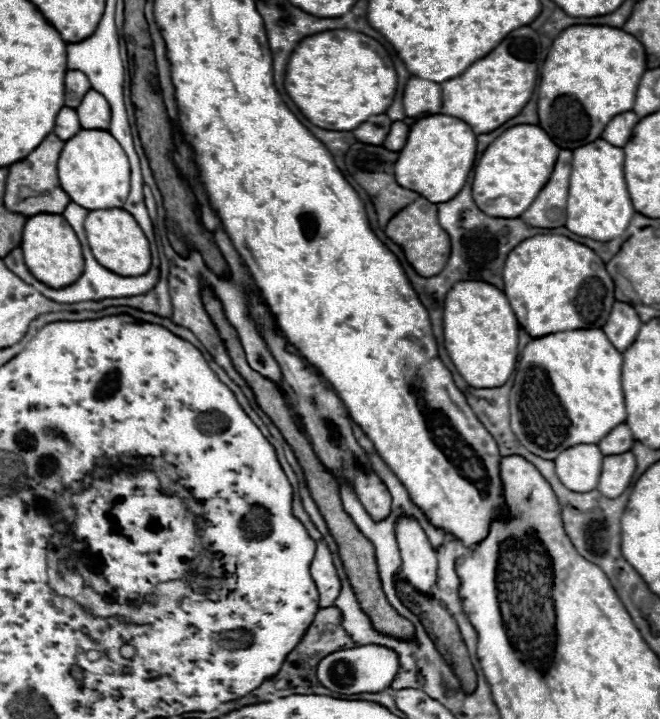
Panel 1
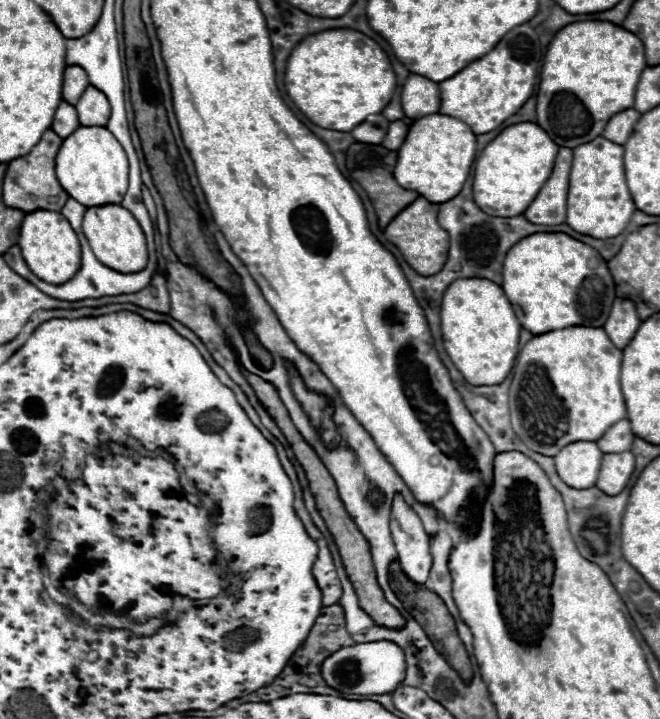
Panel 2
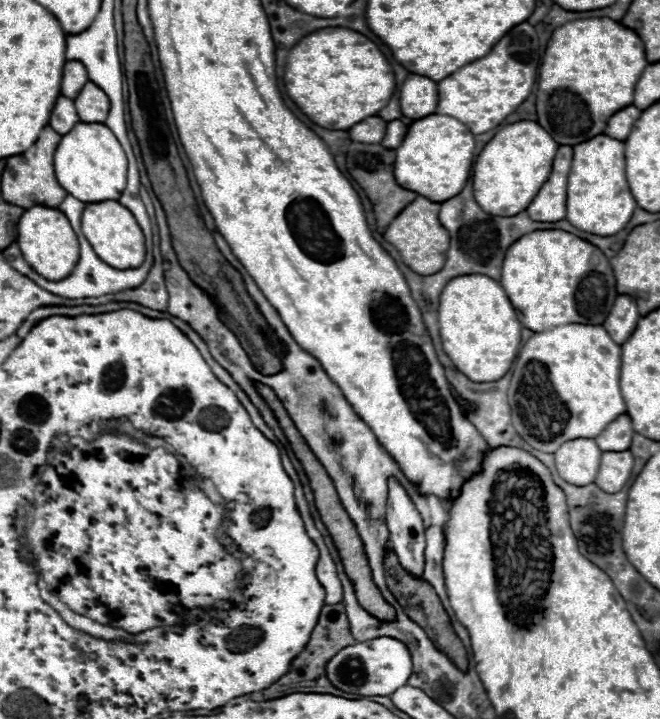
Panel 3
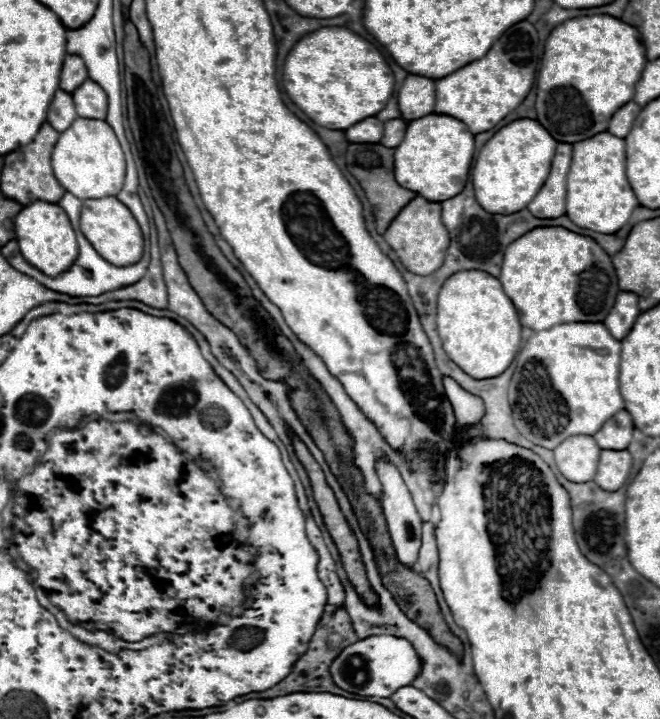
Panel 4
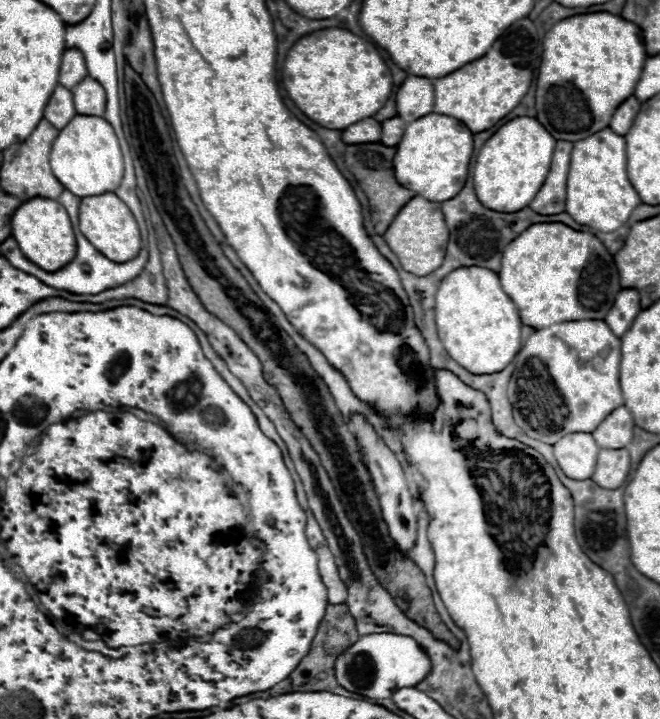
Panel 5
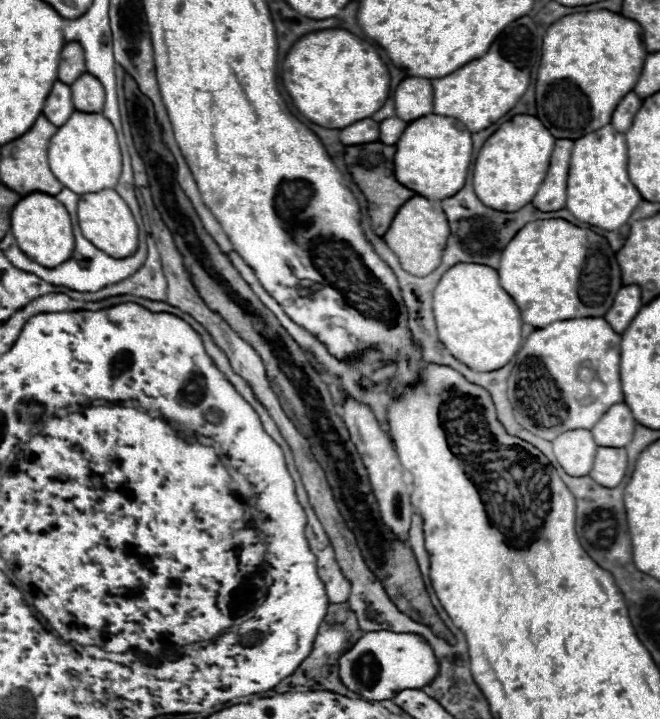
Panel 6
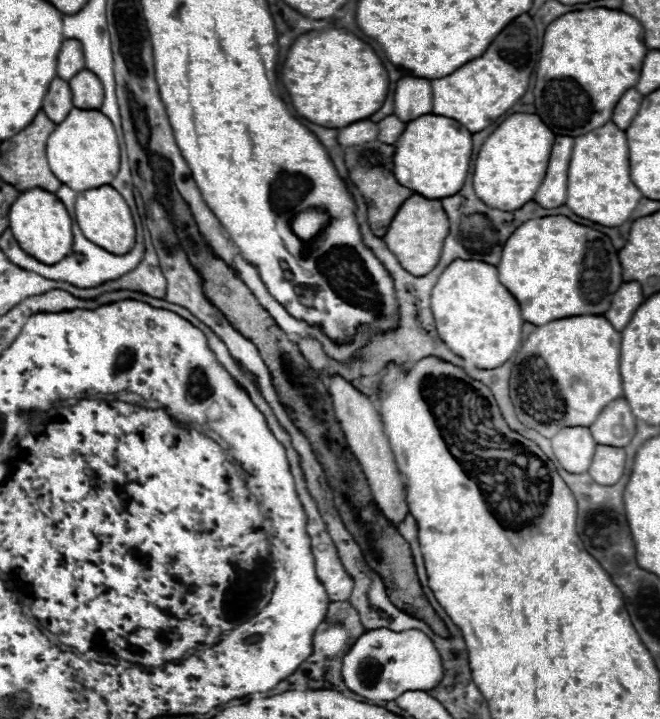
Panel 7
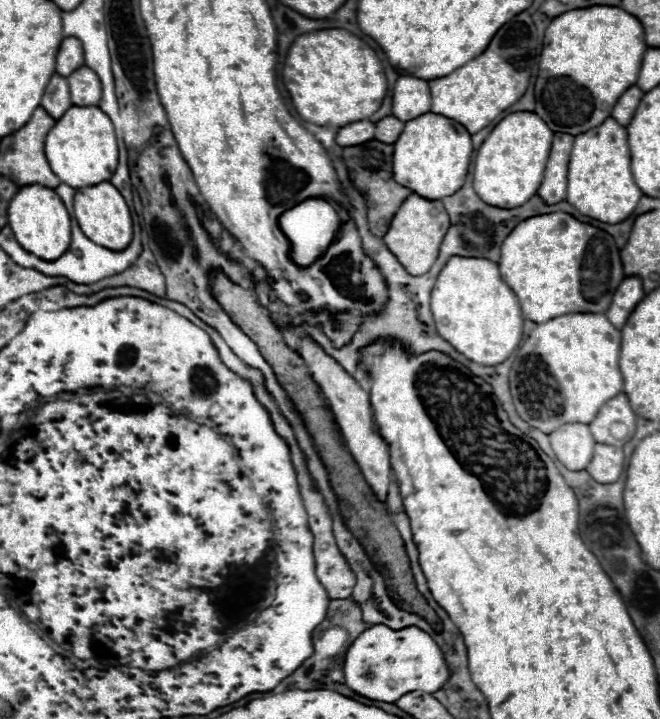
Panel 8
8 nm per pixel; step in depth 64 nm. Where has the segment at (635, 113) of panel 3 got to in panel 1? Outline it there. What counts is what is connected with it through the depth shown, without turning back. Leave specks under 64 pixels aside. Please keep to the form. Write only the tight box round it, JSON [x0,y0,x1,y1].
[602,112,638,148]

